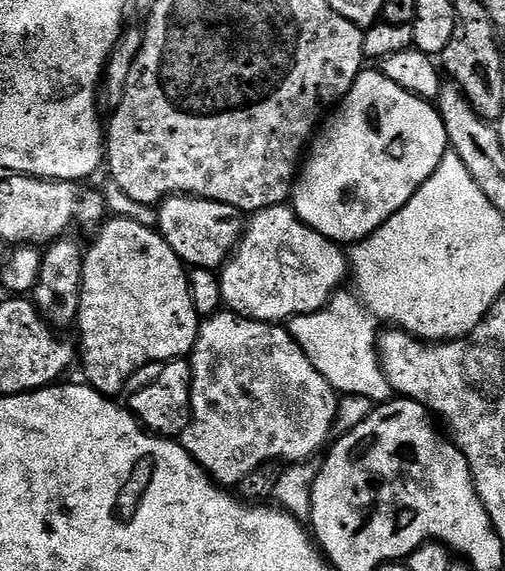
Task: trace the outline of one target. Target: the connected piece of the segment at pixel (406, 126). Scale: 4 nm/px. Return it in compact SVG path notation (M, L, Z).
M363 70L346 98L321 124L320 130L309 144L308 154L294 181L294 211L316 233L339 245L353 245L360 239L368 238L397 211L404 209L404 205L408 205L420 185L424 185L424 181L428 181L428 177L436 173L436 165L440 165L449 146L444 121L433 102L400 89L400 85L396 85L396 81L388 81L381 70Z

